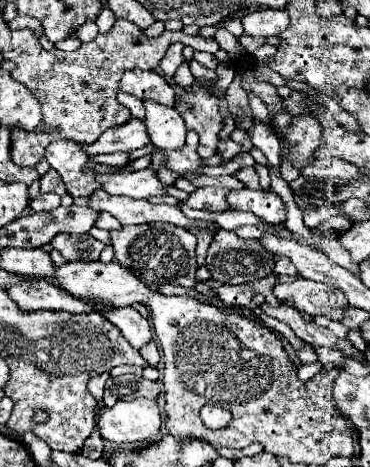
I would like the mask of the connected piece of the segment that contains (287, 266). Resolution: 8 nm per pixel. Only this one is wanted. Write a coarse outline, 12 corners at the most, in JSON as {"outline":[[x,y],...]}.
{"outline":[[285,256],[277,258],[275,274],[297,276],[297,268]]}

